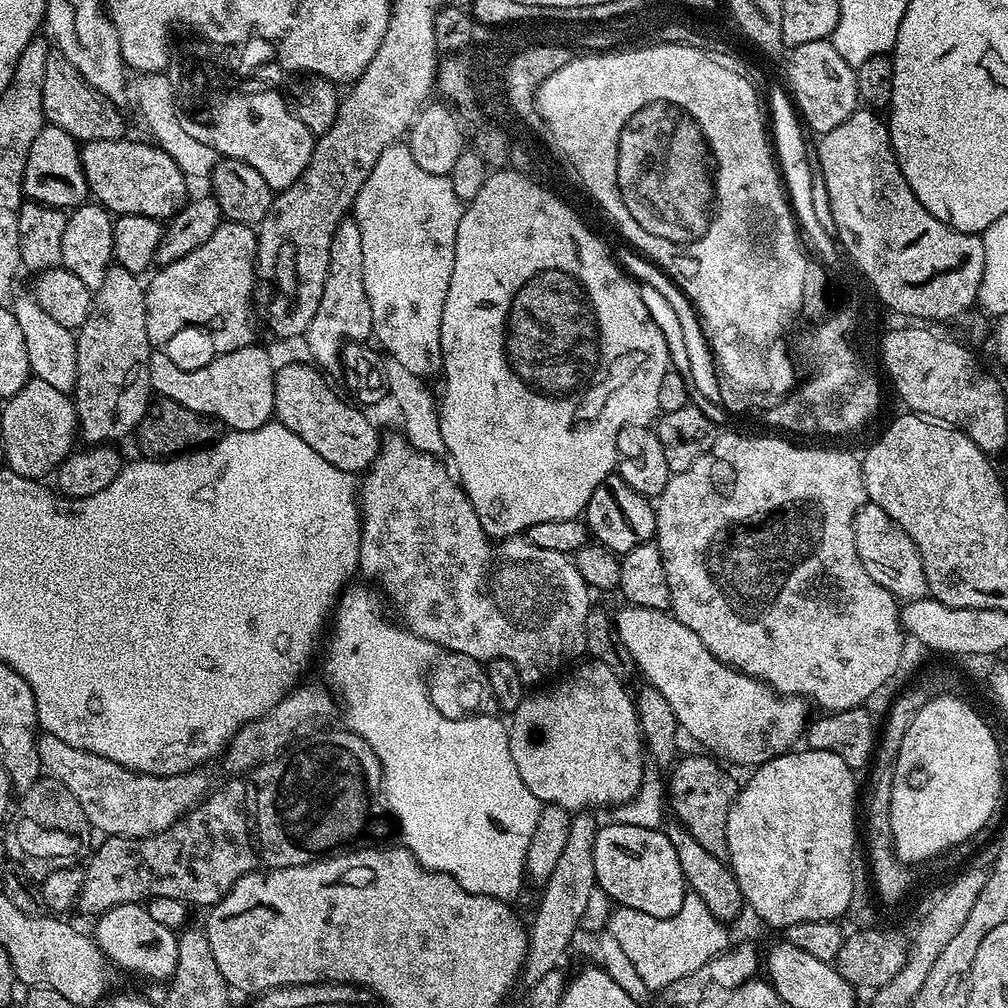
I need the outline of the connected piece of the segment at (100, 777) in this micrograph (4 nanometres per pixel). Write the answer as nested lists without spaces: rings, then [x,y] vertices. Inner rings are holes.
[[[41,731],[36,737],[40,767],[51,779],[62,782],[74,798],[78,798],[78,806],[82,806],[82,814],[86,814],[88,823],[97,833],[109,836],[153,836],[178,822],[192,808],[195,808],[205,796],[209,795],[208,776],[204,770],[185,772],[182,776],[151,776],[145,772],[135,772],[126,766],[118,766],[118,762],[110,762],[110,758],[102,758],[102,754],[94,754],[86,750],[78,750],[78,746],[70,746],[70,742],[62,742],[62,738],[54,738],[54,734]]]

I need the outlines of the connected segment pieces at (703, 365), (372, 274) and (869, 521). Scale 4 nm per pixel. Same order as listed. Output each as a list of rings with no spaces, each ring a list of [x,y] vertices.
[[[624,246],[621,252],[618,252],[618,263],[633,280],[643,282],[654,286],[654,290],[659,290],[670,302],[670,306],[678,317],[678,326],[680,327],[680,337],[686,350],[686,376],[690,381],[691,387],[696,388],[704,395],[703,399],[708,402],[715,401],[722,385],[722,376],[718,371],[716,357],[712,354],[712,349],[708,346],[708,340],[704,336],[704,327],[700,325],[700,316],[696,313],[696,308],[690,302],[690,298],[672,279],[665,274],[658,265],[652,263],[646,256],[641,256],[635,248]]]
[[[404,142],[394,143],[386,150],[382,150],[382,158],[378,158],[378,162],[374,162],[374,170],[370,170],[370,174],[366,178],[366,182],[362,186],[354,205],[354,219],[358,230],[362,230],[362,270],[364,271],[366,298],[370,302],[370,314],[372,315],[372,336],[374,340],[377,340],[375,343],[391,359],[402,362],[402,366],[406,366],[406,370],[425,378],[431,378],[435,372],[437,375],[444,363],[442,346],[440,345],[442,310],[446,306],[446,290],[450,286],[450,274],[454,274],[454,246],[458,238],[458,222],[462,218],[464,210],[465,205],[458,198],[458,194],[454,194],[454,186],[450,183],[448,177],[430,174],[426,170],[422,170],[421,166],[418,166],[418,163],[415,162],[407,143]]]
[[[866,502],[856,511],[854,518],[854,542],[858,546],[858,558],[866,566],[866,574],[878,582],[897,601],[922,600],[929,595],[926,570],[922,566],[919,550],[910,542],[910,534],[882,510],[882,506]]]

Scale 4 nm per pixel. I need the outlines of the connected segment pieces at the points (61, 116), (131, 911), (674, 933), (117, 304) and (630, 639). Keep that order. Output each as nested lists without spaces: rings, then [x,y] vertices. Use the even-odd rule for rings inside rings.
[[[49,51],[46,58],[46,75],[42,82],[42,106],[45,121],[51,127],[66,130],[77,142],[90,140],[118,140],[125,135],[124,116],[117,105],[98,94],[74,70],[74,66],[61,52]]]
[[[144,904],[114,906],[109,912],[100,913],[95,924],[96,945],[104,951],[105,956],[117,969],[125,968],[128,972],[137,972],[148,980],[171,981],[178,966],[177,933],[154,922]]]
[[[693,892],[685,893],[680,910],[670,918],[654,918],[633,907],[619,905],[609,913],[606,928],[617,939],[640,979],[652,992],[661,991],[684,977],[692,976],[730,944],[727,927],[713,916],[705,902]]]
[[[119,266],[108,269],[102,286],[95,289],[92,297],[92,309],[86,322],[75,333],[76,338],[76,386],[74,403],[78,436],[85,445],[115,445],[123,436],[131,437],[142,422],[150,403],[150,385],[148,383],[148,363],[154,348],[148,342],[146,334],[146,288],[137,273]]]
[[[628,604],[614,612],[616,634],[626,646],[631,663],[640,667],[644,680],[655,687],[659,694],[670,704],[676,716],[677,725],[684,728],[700,744],[705,744],[707,751],[721,761],[729,760],[732,764],[752,764],[759,766],[773,760],[775,756],[783,756],[793,747],[796,739],[803,737],[809,723],[809,705],[798,696],[782,696],[769,688],[763,680],[748,676],[723,664],[706,646],[702,646],[702,638],[690,630],[690,626],[682,626],[676,617],[659,608],[643,608]]]

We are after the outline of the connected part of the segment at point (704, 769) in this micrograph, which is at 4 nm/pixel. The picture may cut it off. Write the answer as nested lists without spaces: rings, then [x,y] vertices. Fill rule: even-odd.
[[[681,755],[670,768],[672,777],[666,780],[666,800],[670,812],[701,843],[702,846],[720,860],[728,855],[726,842],[726,818],[730,806],[736,801],[738,784],[735,784],[711,755]]]

